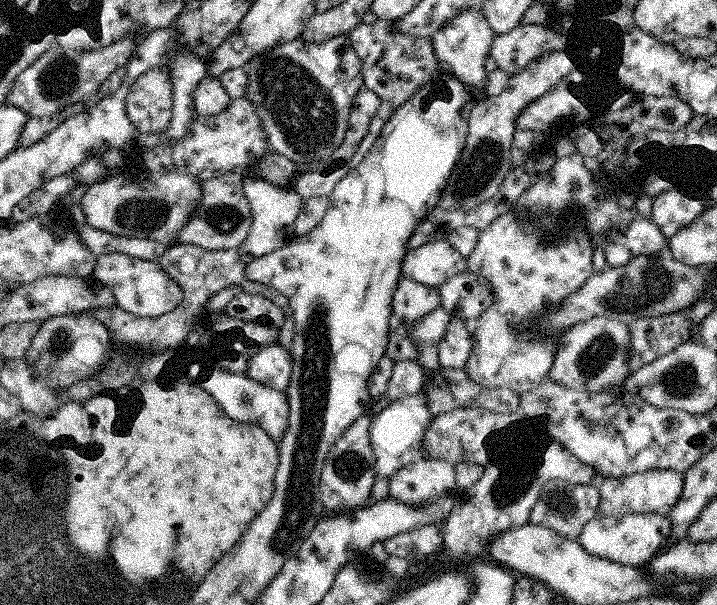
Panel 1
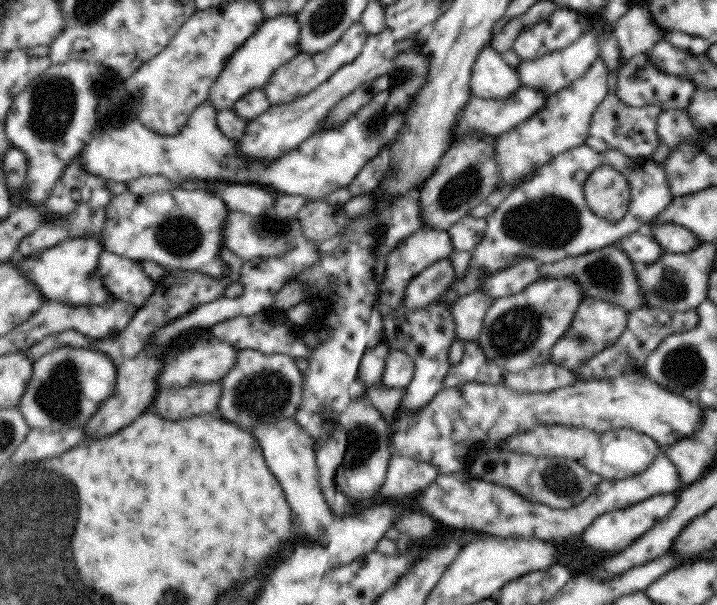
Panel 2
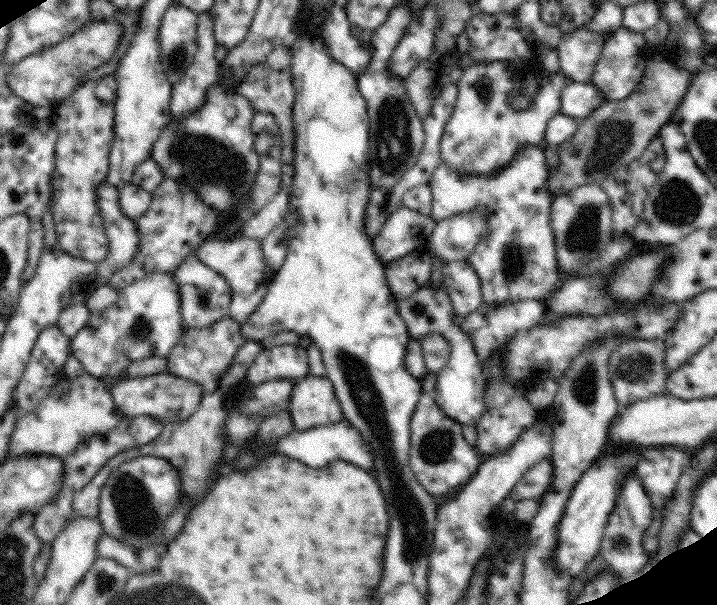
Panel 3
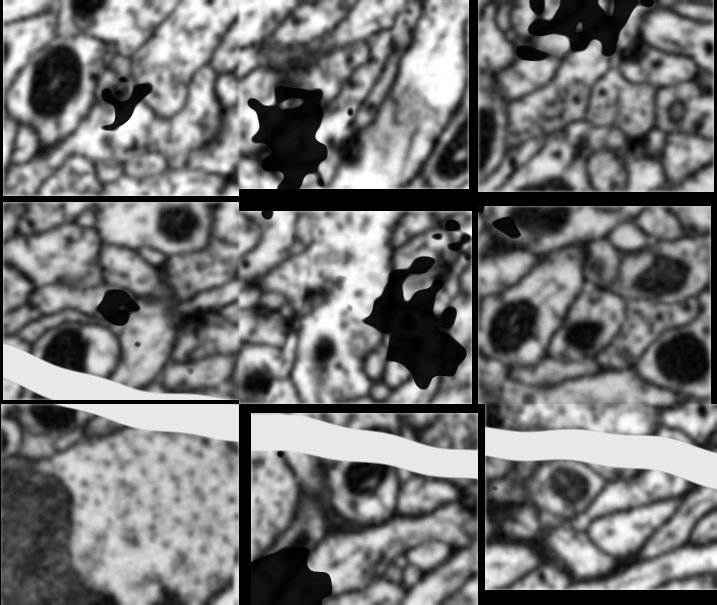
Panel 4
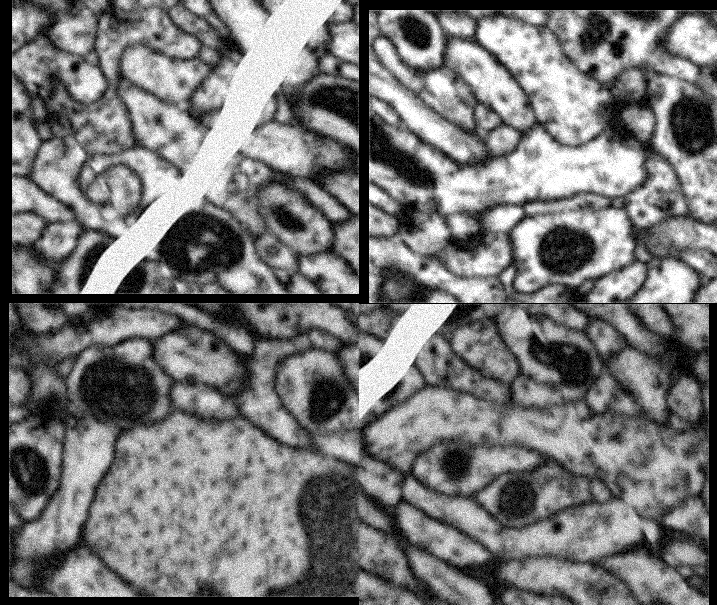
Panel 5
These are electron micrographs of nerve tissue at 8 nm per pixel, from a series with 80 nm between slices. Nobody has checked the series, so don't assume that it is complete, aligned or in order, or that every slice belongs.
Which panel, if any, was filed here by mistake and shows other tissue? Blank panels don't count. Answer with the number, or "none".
none

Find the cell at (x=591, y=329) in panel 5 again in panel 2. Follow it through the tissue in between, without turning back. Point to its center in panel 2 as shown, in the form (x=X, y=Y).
(x=469, y=311)

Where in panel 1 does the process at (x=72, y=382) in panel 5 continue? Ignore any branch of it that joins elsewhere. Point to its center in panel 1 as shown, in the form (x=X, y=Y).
(x=275, y=366)

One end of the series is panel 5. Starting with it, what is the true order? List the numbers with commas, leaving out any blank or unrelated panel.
5, 2, 4, 3, 1

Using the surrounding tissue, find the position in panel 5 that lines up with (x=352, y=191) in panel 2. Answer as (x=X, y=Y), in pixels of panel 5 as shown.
(x=390, y=204)

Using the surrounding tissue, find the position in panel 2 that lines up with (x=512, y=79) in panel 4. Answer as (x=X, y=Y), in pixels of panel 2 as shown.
(x=510, y=105)

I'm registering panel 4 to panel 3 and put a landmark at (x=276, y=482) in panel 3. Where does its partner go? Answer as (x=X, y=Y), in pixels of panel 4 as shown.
(x=189, y=443)

